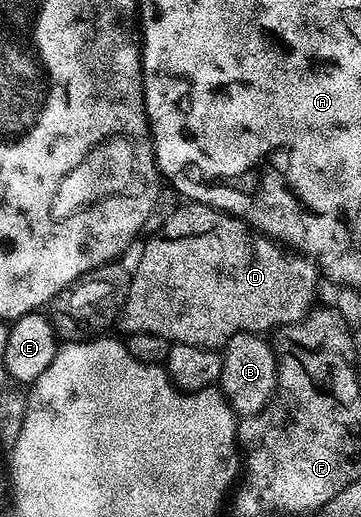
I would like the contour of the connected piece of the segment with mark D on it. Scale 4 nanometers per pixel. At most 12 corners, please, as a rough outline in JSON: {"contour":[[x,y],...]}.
{"contour":[[185,201],[119,327],[221,349],[314,306],[318,268]]}

